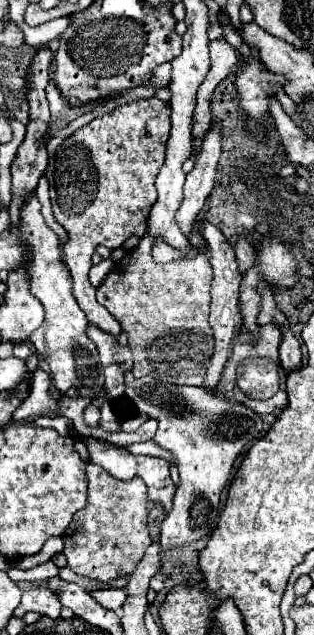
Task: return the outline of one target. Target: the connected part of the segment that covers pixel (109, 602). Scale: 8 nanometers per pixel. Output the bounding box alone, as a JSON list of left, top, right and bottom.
[91,589,127,611]

